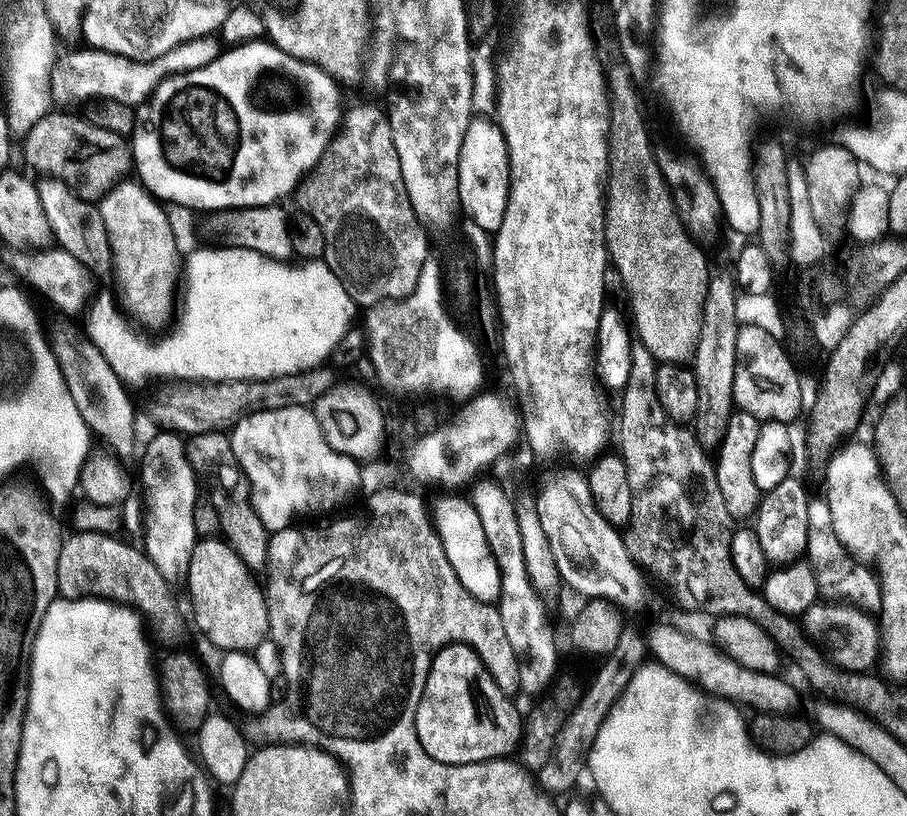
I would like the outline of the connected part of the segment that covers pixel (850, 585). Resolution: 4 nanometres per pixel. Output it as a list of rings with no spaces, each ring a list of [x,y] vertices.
[[[813,495],[810,506],[810,534],[806,549],[807,561],[816,578],[816,591],[825,601],[843,602],[865,610],[880,607],[880,580],[865,561],[857,558],[834,534],[834,518],[830,518],[830,506],[823,495]]]

